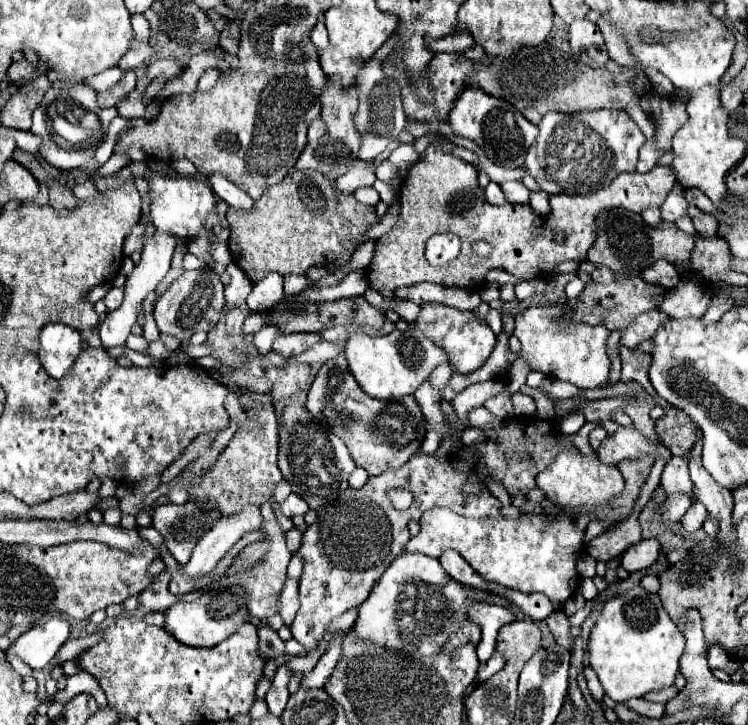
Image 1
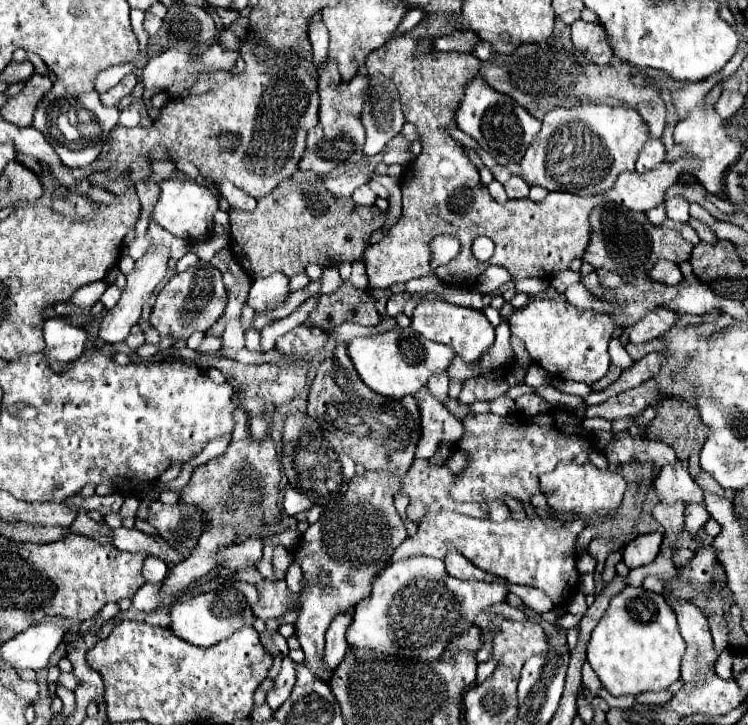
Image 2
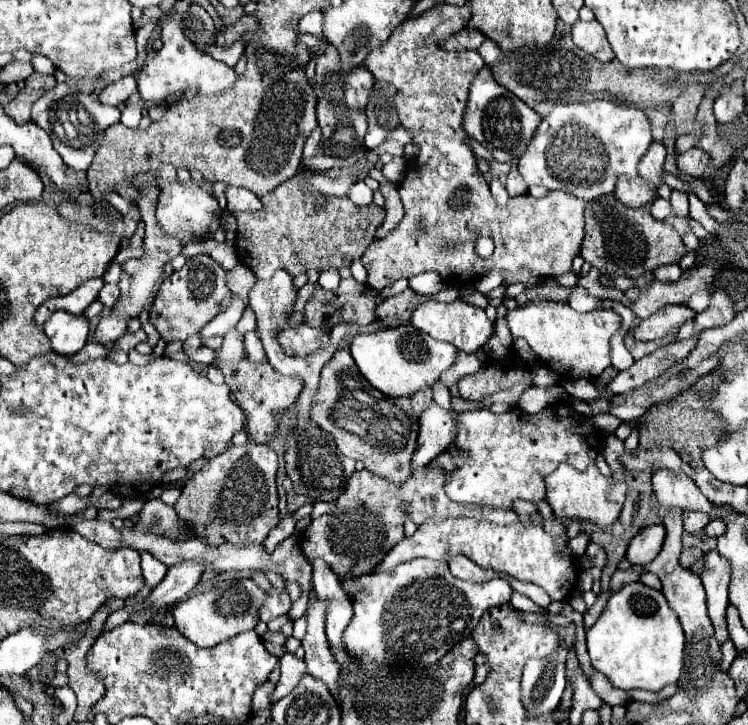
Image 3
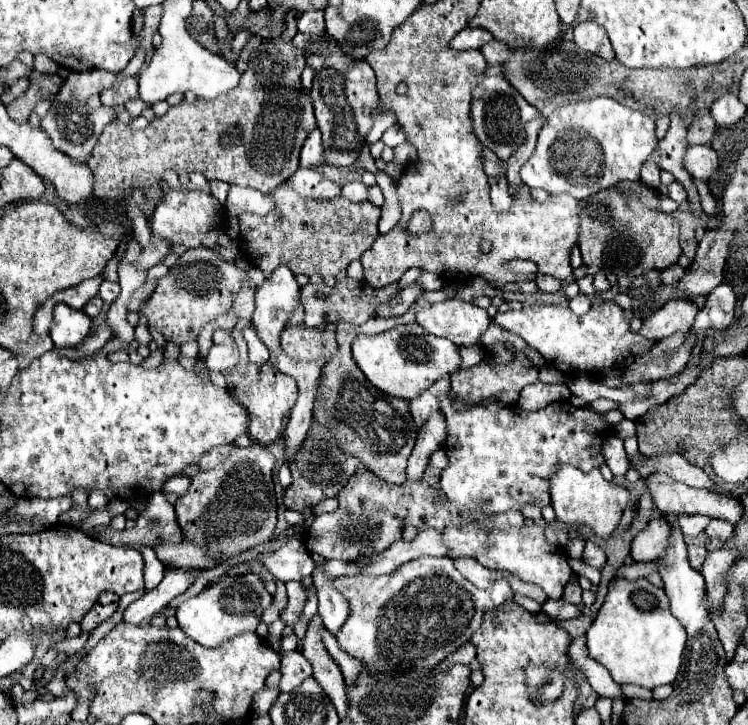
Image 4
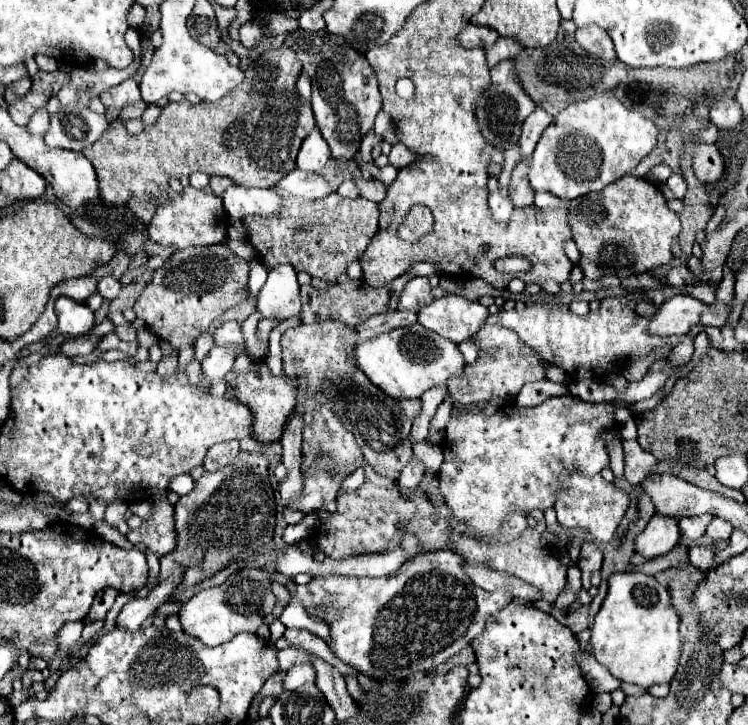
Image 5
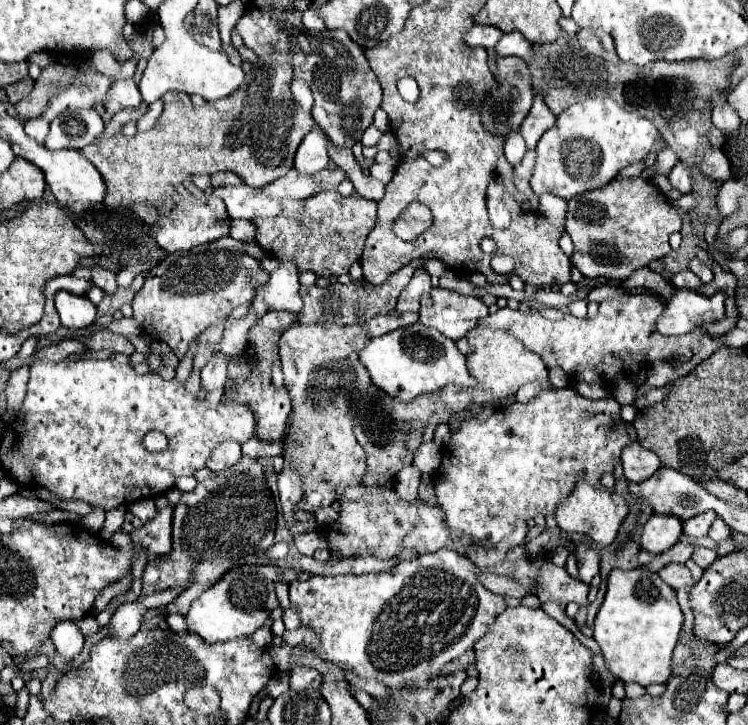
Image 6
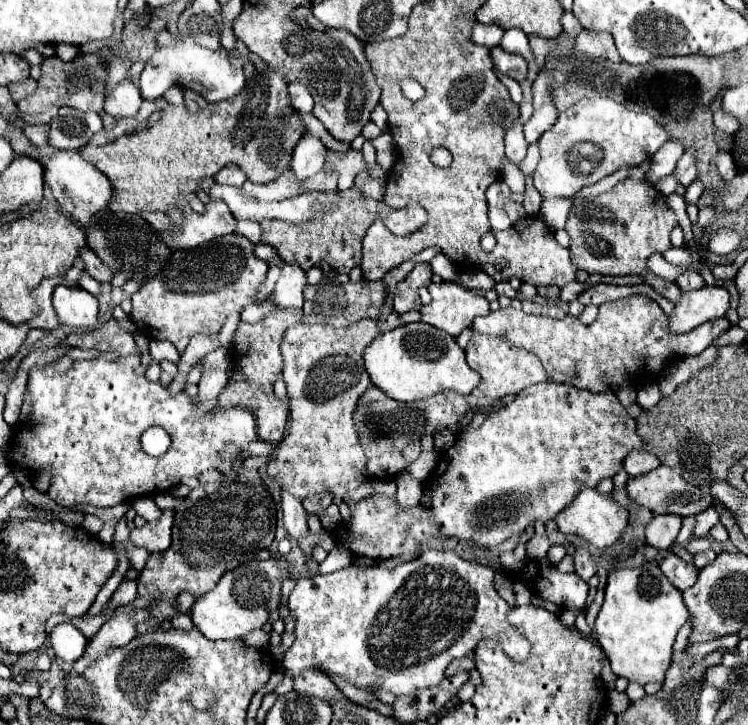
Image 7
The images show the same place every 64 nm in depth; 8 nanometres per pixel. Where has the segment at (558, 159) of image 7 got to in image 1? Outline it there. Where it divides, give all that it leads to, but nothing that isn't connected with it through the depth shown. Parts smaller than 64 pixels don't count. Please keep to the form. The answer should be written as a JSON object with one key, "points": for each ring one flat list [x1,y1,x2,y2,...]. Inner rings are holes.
{"points":[[594,110,576,114,548,112,538,124,538,136,526,154,526,170,544,192,590,194,608,186,620,172,636,172,638,150,646,136,624,110]]}

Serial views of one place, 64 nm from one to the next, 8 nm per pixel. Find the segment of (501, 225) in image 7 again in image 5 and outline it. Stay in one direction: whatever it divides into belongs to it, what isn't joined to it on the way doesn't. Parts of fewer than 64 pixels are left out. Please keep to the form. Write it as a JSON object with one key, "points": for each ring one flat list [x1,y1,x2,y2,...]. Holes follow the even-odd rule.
{"points":[[500,190,490,192,488,204,490,204,490,210,496,220,508,220,508,216,512,214,512,200,506,194,502,194],[492,194,496,194,496,196,492,196]]}

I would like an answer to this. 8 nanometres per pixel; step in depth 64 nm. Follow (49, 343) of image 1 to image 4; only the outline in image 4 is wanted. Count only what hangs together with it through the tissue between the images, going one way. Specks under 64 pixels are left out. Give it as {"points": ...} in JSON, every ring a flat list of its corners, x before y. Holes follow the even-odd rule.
{"points":[[66,304,54,308,54,320,50,326,50,338,56,348,76,348,90,334,90,316,82,310,72,310]]}

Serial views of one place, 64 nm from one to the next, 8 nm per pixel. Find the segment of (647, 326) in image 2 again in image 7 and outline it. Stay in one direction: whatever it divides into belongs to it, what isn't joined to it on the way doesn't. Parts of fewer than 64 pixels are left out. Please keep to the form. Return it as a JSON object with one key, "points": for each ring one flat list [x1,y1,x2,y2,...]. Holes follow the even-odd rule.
{"points":[[704,286,700,290,682,292,674,304,674,312,668,316,668,330,674,334,690,332,708,320,724,318,728,308,730,294,724,286]]}

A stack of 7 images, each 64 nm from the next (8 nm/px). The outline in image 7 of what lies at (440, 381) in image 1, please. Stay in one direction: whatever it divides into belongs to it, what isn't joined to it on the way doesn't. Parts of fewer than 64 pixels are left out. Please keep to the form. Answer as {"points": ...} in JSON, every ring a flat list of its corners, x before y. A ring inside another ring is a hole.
{"points":[[540,382,540,384,534,384,534,388,528,388,524,392,520,392,516,396,514,402,510,402,508,406,492,412,484,422,482,426,478,428,466,428,466,432,460,436,460,440,454,442,452,448,448,448,444,454,442,454,442,460,438,464,438,474,432,476,432,484,428,486,430,490,430,510,434,512,436,516,436,522,440,524,442,532,448,534,448,536,456,536,456,538,464,538,464,540,470,540,482,548,494,548,498,546,500,542,508,540,512,534,518,534,522,532,528,524,536,522,536,520,550,520,554,518,562,508,566,508,572,498,578,494,578,490,582,486,598,486,602,478,608,478,608,476,614,476,620,468,622,468,622,460,626,458,626,454,632,450,632,448,644,448,642,446,642,440,640,436,636,434,636,422,634,418,630,418,624,410,624,406,618,402,616,394,614,392,604,392,604,394,592,394,588,390,578,390,570,384,556,384,556,382]]}

